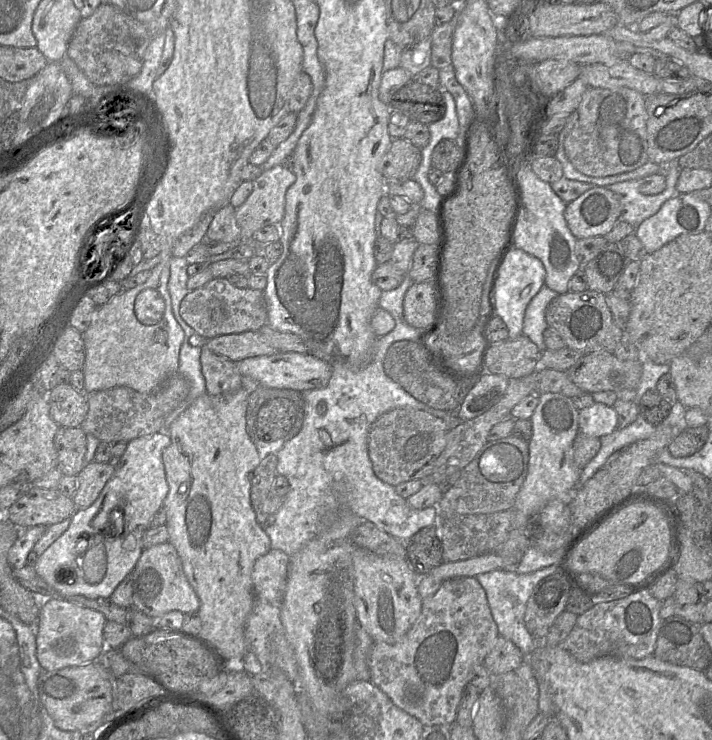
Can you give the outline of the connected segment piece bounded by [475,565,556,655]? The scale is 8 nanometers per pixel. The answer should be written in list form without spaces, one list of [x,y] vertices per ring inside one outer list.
[[[551,565],[528,574],[519,574],[515,571],[507,570],[495,570],[479,574],[475,577],[486,593],[490,612],[497,626],[498,637],[500,636],[512,641],[524,655],[529,655],[539,645],[539,641],[528,632],[524,622],[527,600],[539,581],[555,572],[555,566]]]

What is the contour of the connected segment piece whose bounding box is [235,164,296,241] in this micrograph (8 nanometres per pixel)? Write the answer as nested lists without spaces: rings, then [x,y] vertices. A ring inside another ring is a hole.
[[[284,164],[265,170],[253,181],[252,193],[235,211],[243,241],[252,239],[256,231],[267,225],[281,223],[285,194],[295,181],[295,173]]]

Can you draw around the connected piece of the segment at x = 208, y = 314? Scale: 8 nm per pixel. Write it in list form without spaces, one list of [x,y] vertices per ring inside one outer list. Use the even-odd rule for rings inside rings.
[[[214,278],[201,288],[189,291],[179,312],[183,320],[206,340],[220,335],[259,331],[268,319],[264,292],[249,287],[237,288],[228,278]]]

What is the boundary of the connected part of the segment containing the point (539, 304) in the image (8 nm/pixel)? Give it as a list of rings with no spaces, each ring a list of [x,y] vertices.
[[[543,285],[525,311],[523,334],[534,342],[541,352],[545,350],[543,333],[548,327],[545,318],[546,308],[558,295],[557,292]]]

